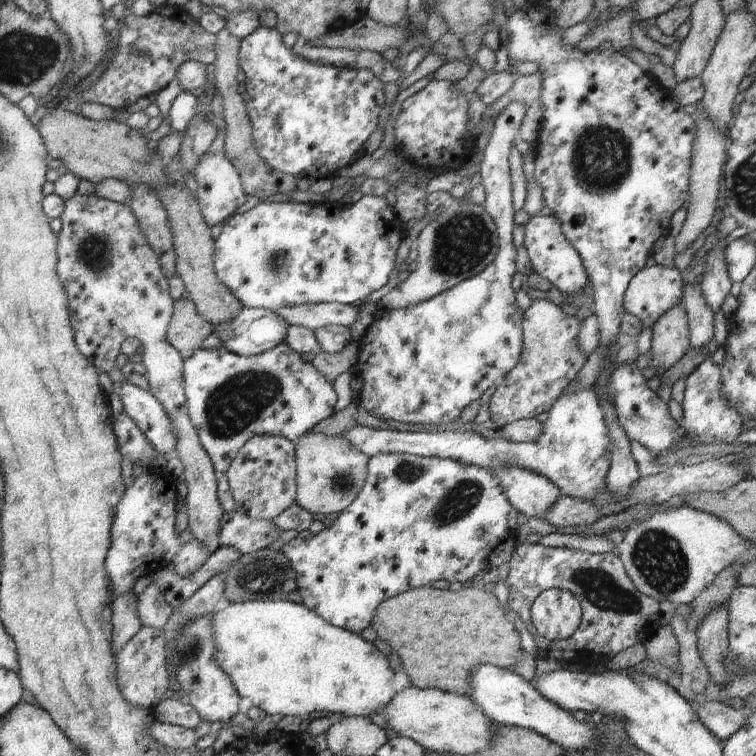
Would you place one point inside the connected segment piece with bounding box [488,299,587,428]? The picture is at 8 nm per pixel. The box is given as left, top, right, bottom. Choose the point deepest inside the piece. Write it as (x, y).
(550, 359)

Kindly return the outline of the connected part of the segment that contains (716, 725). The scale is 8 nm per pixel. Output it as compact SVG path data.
M708 701L694 708L700 722L714 736L724 742L743 727L751 713L750 710L737 710L725 703Z

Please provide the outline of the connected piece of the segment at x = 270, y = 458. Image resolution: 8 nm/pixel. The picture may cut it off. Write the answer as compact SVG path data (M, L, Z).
M253 436L232 459L224 473L235 500L235 508L255 519L272 520L295 502L297 464L294 442L281 436Z

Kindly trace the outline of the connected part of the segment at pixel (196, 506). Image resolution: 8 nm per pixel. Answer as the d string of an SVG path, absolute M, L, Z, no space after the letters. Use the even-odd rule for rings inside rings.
M95 192L91 195L76 193L65 200L62 211L62 228L57 235L57 267L56 272L67 294L67 305L75 332L75 343L80 351L100 372L108 374L112 368L117 368L116 357L120 356L120 344L129 336L140 340L144 346L142 364L146 367L145 377L148 379L149 391L162 403L173 429L176 431L176 455L184 466L184 482L188 486L185 497L188 514L188 530L194 539L200 541L211 555L218 550L223 510L217 497L217 477L208 453L200 444L196 429L190 420L186 408L186 397L183 379L183 356L166 340L167 328L173 315L173 298L169 291L168 277L164 276L160 259L147 238L138 226L132 209L126 204L120 204L100 198Z

